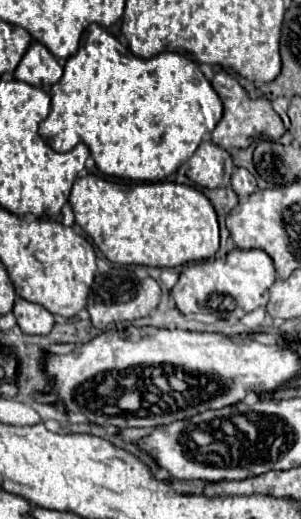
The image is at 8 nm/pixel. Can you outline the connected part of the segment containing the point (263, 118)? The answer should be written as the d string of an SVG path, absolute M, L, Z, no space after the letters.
M218 71L212 79L212 87L214 91L220 95L222 103L224 103L224 117L218 121L216 129L212 131L212 141L218 147L230 149L230 147L248 147L248 143L252 143L258 137L270 139L270 141L278 141L284 135L284 123L280 119L280 115L272 109L272 103L264 97L260 99L250 99L246 95L246 91L242 89L242 85L226 71Z

